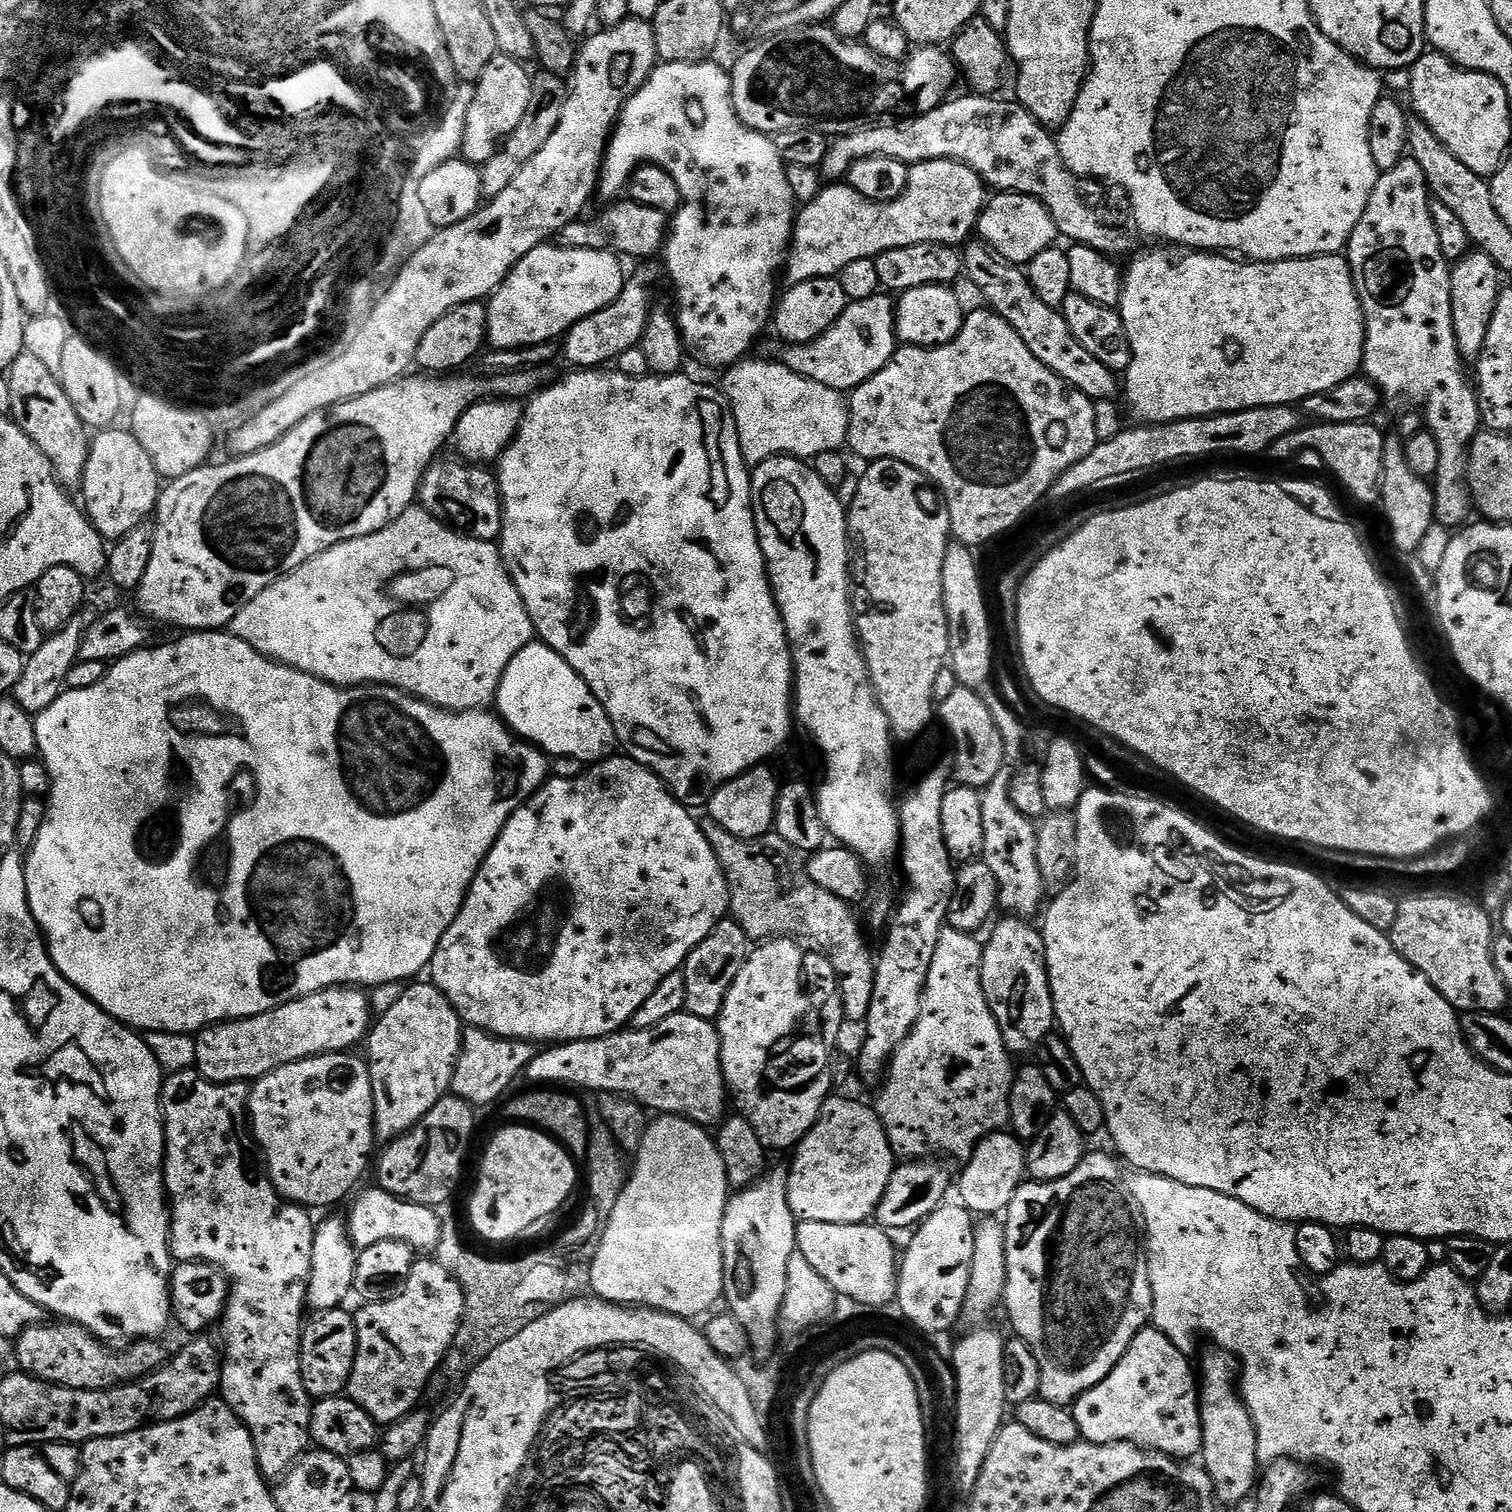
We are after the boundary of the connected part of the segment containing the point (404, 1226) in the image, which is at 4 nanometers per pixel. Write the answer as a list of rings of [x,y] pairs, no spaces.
[[[371,1186],[356,1201],[351,1201],[352,1209],[346,1215],[346,1223],[348,1225],[348,1239],[352,1241],[357,1249],[369,1248],[374,1246],[374,1242],[388,1242],[397,1240],[398,1242],[406,1242],[413,1250],[420,1248],[435,1249],[436,1244],[440,1241],[440,1225],[441,1217],[436,1217],[438,1214],[436,1208],[427,1208],[421,1204],[414,1202],[406,1202],[402,1198],[398,1198],[394,1194],[390,1194],[386,1190],[382,1190],[379,1186]]]

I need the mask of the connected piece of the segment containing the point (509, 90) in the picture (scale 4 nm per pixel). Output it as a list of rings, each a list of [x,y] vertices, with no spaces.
[[[497,54],[480,79],[475,81],[476,93],[466,115],[465,136],[460,147],[463,159],[470,164],[482,166],[486,163],[508,139],[514,126],[522,122],[522,114],[526,114],[532,93],[532,76],[524,68],[527,67],[521,61]]]

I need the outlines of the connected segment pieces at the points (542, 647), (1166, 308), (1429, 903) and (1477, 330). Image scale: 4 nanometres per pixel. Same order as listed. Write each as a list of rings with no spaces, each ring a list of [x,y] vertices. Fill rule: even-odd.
[[[543,642],[527,644],[525,648],[518,650],[518,654],[514,654],[510,666],[506,666],[506,674],[502,674],[500,679],[494,708],[500,719],[521,741],[531,744],[533,748],[540,749],[552,758],[565,756],[568,760],[585,760],[585,765],[591,766],[605,759],[616,744],[614,726],[602,702],[594,698],[584,679],[554,649]]]
[[[1188,250],[1183,254],[1185,256],[1171,256],[1168,252],[1144,252],[1133,258],[1132,265],[1126,268],[1122,276],[1118,311],[1132,347],[1132,361],[1122,380],[1122,396],[1128,399],[1128,412],[1136,419],[1133,421],[1137,425],[1169,424],[1175,420],[1221,416],[1224,412],[1241,412],[1279,404],[1296,406],[1300,401],[1310,398],[1310,394],[1334,390],[1334,386],[1346,382],[1361,371],[1364,362],[1364,315],[1352,271],[1343,255],[1306,256],[1302,260],[1241,262],[1224,254],[1209,254],[1204,250]]]
[[[1424,892],[1421,896],[1408,896],[1398,903],[1398,918],[1394,918],[1390,939],[1394,950],[1402,954],[1402,958],[1406,958],[1410,966],[1418,969],[1457,1013],[1496,1014],[1504,1010],[1500,1008],[1507,1006],[1510,989],[1502,982],[1502,974],[1498,974],[1498,966],[1494,966],[1492,957],[1494,920],[1479,903],[1471,904],[1460,896],[1447,896],[1444,892]]]
[[[1470,250],[1461,260],[1455,261],[1450,268],[1450,314],[1454,324],[1454,338],[1458,344],[1460,357],[1465,362],[1479,361],[1490,318],[1494,318],[1496,303],[1502,291],[1500,267],[1490,258],[1490,254]]]

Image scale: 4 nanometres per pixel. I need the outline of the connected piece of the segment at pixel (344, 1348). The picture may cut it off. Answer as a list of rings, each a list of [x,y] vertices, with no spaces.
[[[341,1306],[339,1308],[327,1308],[325,1312],[316,1312],[313,1315],[313,1320],[303,1325],[300,1333],[300,1377],[302,1378],[302,1386],[306,1386],[309,1397],[315,1398],[316,1400],[325,1400],[331,1396],[341,1395],[347,1389],[348,1379],[352,1373],[352,1367],[354,1366],[354,1358],[356,1357],[356,1318],[355,1315],[350,1311],[347,1312],[347,1307]]]

